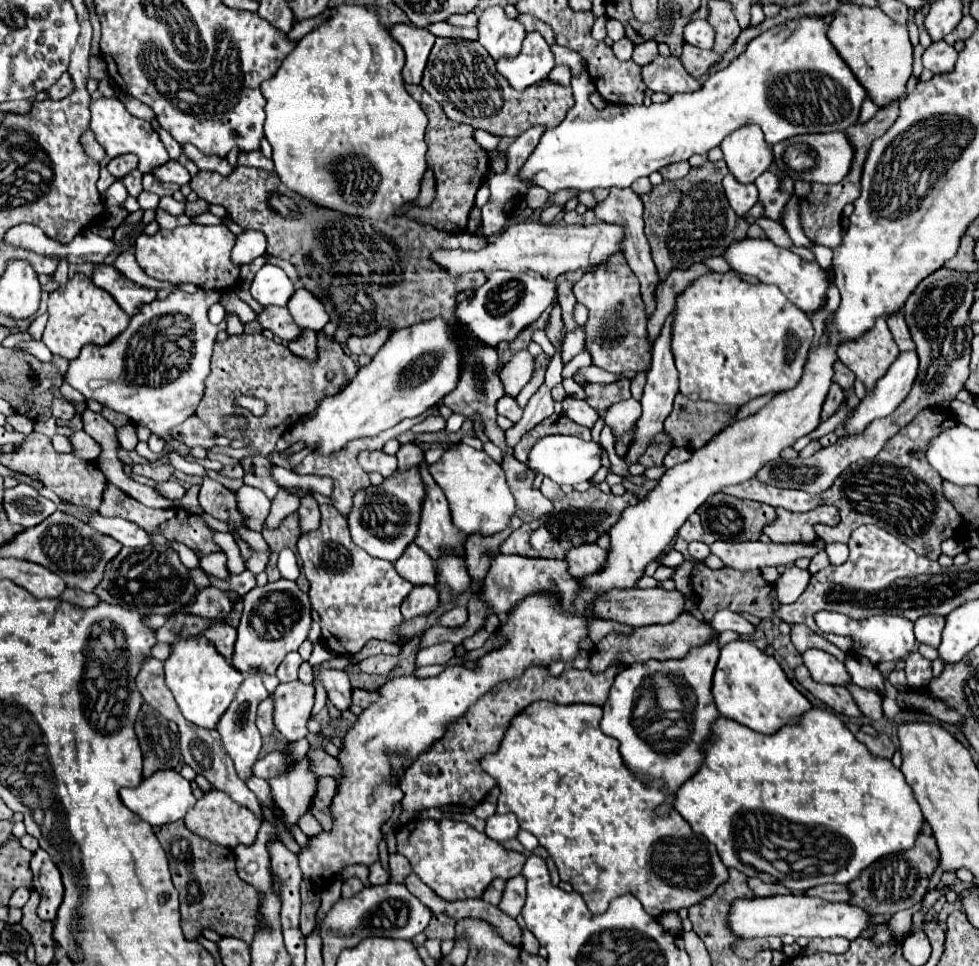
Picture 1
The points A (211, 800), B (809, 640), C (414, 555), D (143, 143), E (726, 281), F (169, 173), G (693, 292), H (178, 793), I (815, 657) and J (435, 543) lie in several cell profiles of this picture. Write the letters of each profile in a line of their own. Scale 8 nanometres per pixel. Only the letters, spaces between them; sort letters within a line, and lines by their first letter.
A
B
C
D
E G
F
H
I
J

